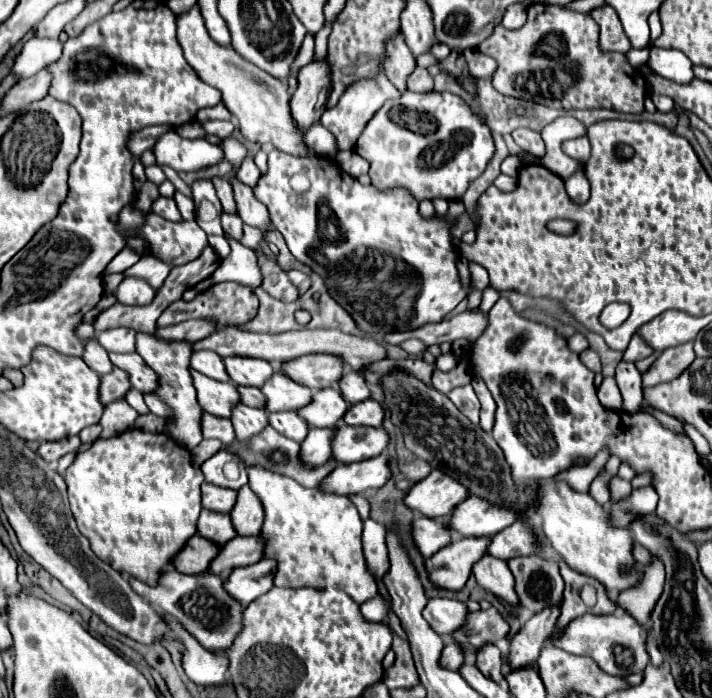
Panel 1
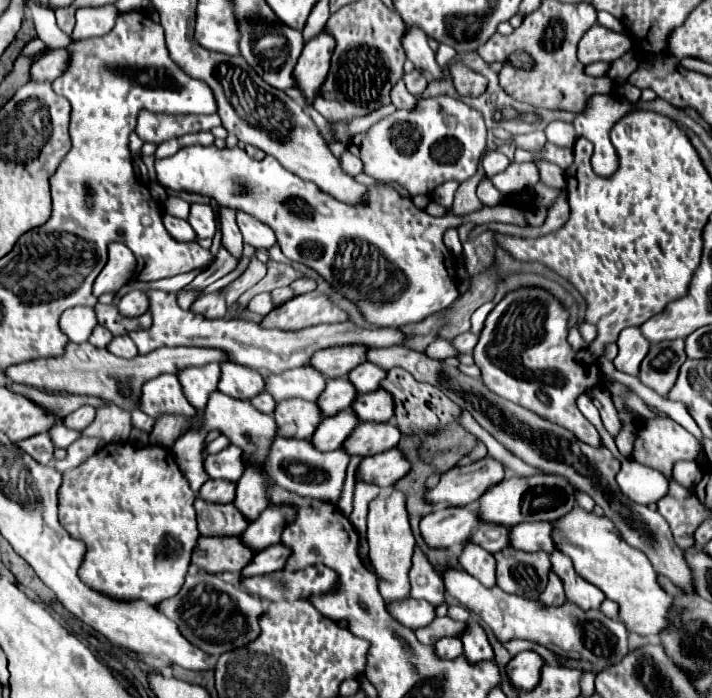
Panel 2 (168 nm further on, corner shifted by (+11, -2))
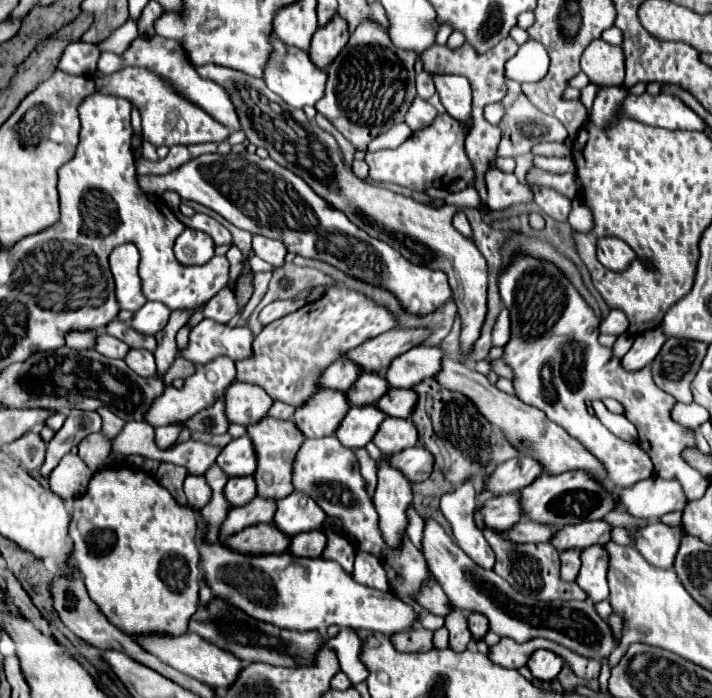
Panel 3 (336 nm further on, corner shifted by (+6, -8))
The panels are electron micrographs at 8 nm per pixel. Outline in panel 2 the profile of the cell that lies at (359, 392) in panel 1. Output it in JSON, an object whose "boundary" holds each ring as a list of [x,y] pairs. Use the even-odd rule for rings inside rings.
{"boundary":[[[363,362],[361,366],[353,368],[347,374],[347,380],[355,386],[357,394],[367,394],[379,388],[381,378],[385,378],[385,370],[377,368],[377,366],[369,366],[369,362]]]}

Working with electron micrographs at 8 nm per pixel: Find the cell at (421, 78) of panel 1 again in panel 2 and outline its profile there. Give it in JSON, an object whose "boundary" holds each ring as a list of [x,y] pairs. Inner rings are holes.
{"boundary":[[[413,70],[411,74],[405,74],[403,80],[405,80],[405,84],[407,84],[407,90],[409,90],[413,96],[421,96],[423,90],[427,88],[427,80],[423,78],[423,74],[419,74],[419,70]]]}

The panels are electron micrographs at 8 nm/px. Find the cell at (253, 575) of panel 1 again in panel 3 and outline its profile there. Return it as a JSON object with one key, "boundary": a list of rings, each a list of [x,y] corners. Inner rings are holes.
{"boundary":[[[310,530],[294,536],[288,552],[294,552],[296,556],[306,556],[306,558],[320,558],[324,546],[326,546],[326,534],[322,530]]]}

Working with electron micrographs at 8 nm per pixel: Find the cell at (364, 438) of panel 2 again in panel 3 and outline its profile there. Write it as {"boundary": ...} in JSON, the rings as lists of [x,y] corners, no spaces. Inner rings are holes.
{"boundary":[[[388,416],[372,440],[382,454],[396,454],[404,448],[418,444],[418,430],[408,418],[392,418]]]}

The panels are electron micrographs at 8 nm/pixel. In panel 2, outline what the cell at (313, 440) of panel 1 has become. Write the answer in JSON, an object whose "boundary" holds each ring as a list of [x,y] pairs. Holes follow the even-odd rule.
{"boundary":[[[351,408],[341,410],[335,416],[323,418],[319,422],[317,430],[311,436],[313,446],[317,450],[323,450],[323,452],[337,450],[337,448],[341,448],[343,440],[353,432],[355,426],[357,426],[357,418],[353,418],[353,410]]]}

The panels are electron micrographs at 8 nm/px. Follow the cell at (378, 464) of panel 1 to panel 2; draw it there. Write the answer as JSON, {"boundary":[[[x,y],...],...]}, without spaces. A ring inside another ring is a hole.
{"boundary":[[[395,448],[367,456],[357,466],[355,478],[361,482],[371,482],[375,486],[393,486],[401,476],[409,472],[411,464]]]}

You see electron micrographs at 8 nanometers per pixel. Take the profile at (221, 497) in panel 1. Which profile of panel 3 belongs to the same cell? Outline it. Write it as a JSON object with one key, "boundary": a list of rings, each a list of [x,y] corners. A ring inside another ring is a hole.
{"boundary":[[[238,476],[238,478],[230,478],[226,484],[226,498],[234,504],[234,506],[242,506],[248,504],[252,498],[256,496],[256,482],[254,476]]]}

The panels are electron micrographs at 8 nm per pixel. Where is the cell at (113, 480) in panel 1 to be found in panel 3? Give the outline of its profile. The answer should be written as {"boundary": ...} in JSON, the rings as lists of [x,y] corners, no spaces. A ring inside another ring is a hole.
{"boundary":[[[120,464],[118,468],[114,468],[114,472],[102,472],[102,476],[94,476],[88,484],[88,490],[84,496],[80,496],[74,502],[74,514],[72,514],[72,522],[68,528],[70,538],[74,540],[74,552],[72,558],[84,578],[86,590],[90,594],[90,598],[96,602],[98,610],[108,618],[110,624],[114,624],[118,630],[122,630],[128,636],[150,636],[150,634],[164,634],[164,636],[182,636],[188,632],[188,622],[190,618],[196,614],[198,610],[198,590],[200,590],[200,570],[198,570],[198,548],[194,542],[196,536],[196,512],[188,506],[178,506],[174,504],[174,498],[170,496],[170,492],[166,492],[152,476],[148,476],[146,472],[134,472],[132,468],[126,468],[124,464]]]}

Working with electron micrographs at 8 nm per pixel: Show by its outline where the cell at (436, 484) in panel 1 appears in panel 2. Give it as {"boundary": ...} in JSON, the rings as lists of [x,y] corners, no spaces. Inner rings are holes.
{"boundary":[[[493,458],[477,460],[469,466],[453,466],[441,474],[437,486],[425,492],[427,504],[467,506],[473,504],[489,486],[505,478],[505,468]]]}

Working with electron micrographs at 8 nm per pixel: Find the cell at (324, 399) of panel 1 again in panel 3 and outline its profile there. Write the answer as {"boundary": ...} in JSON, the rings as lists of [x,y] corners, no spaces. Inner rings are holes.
{"boundary":[[[364,372],[358,378],[358,384],[348,390],[352,404],[372,404],[378,402],[390,390],[386,376],[378,372]]]}

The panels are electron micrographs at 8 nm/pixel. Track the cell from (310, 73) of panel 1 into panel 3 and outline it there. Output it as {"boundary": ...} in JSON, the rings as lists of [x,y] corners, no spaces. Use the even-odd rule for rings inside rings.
{"boundary":[[[338,14],[332,16],[332,20],[320,26],[312,36],[312,44],[308,50],[312,62],[318,64],[320,68],[326,68],[338,56],[338,52],[346,46],[348,36],[350,32],[348,32],[346,20],[340,18]]]}

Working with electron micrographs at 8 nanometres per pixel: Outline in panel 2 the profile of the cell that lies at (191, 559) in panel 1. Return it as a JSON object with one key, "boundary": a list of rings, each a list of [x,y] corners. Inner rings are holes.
{"boundary":[[[199,536],[191,556],[191,564],[209,574],[219,574],[225,570],[241,572],[241,568],[247,566],[251,558],[253,552],[245,550],[245,546],[237,542],[237,538]]]}

